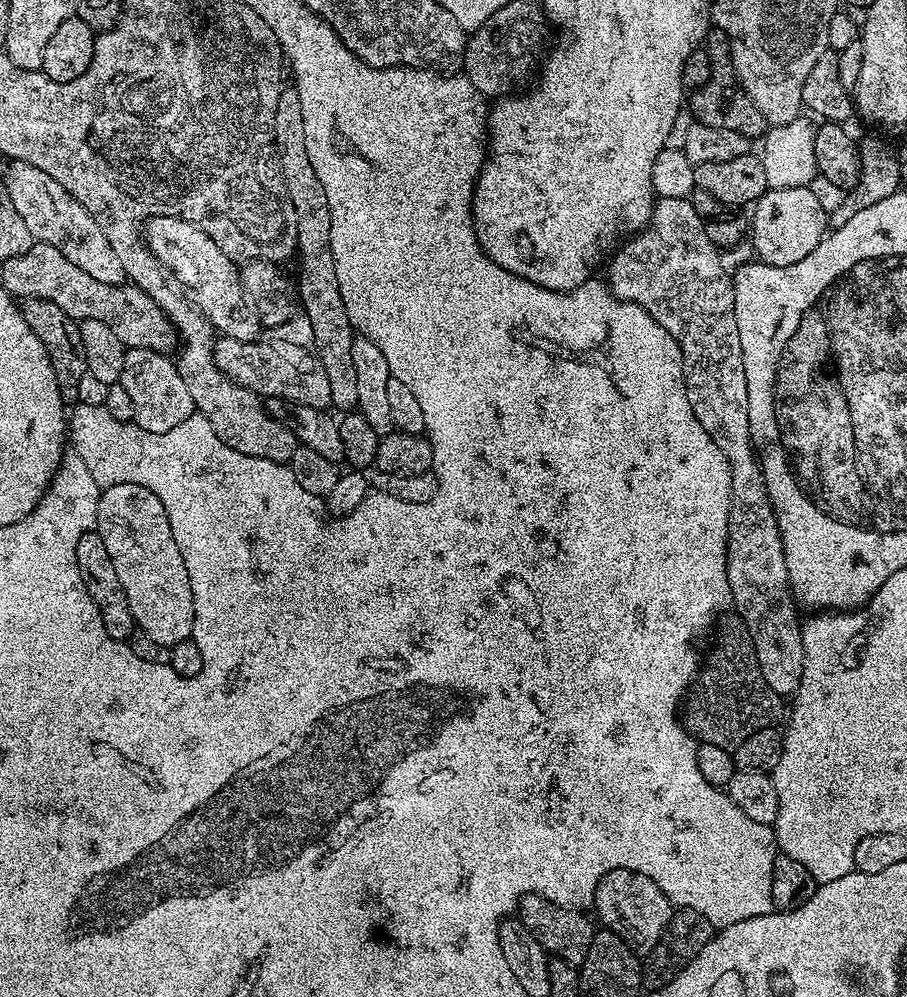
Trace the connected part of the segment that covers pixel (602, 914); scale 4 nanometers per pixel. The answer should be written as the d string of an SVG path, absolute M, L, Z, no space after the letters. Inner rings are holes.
M619 868L610 870L598 882L594 901L595 919L601 920L603 927L609 932L618 934L622 942L637 954L647 954L659 942L672 918L674 906L666 898L666 894L646 874Z

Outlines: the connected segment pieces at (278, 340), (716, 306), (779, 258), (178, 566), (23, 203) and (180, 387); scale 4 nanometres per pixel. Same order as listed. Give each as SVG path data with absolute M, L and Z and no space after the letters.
M293 315L282 326L261 331L250 342L225 339L223 343L224 348L213 347L216 364L240 387L249 388L261 398L283 400L293 406L327 409L331 405L330 378L326 378L322 358L318 358L307 316Z
M659 198L652 205L652 218L648 222L647 228L643 232L636 233L635 236L624 241L619 248L616 249L611 257L610 263L607 265L608 276L606 275L606 283L612 293L620 300L626 302L634 302L638 306L642 306L642 310L646 310L650 314L650 318L654 318L654 322L658 322L658 326L662 326L662 330L666 330L666 334L670 334L670 338L674 338L674 342L678 342L678 346L684 355L684 385L686 386L686 394L688 401L692 407L694 418L698 418L698 422L702 426L702 430L706 430L706 434L710 434L710 438L714 442L714 446L718 446L718 450L722 450L722 454L728 463L730 470L730 486L732 487L732 505L730 506L730 514L728 515L728 568L726 571L726 579L729 582L730 590L733 592L733 606L737 614L742 618L742 622L746 626L746 630L750 630L750 638L754 642L754 654L758 658L758 666L762 678L766 678L766 686L770 686L770 690L774 690L777 696L781 698L795 697L800 679L802 678L802 658L804 657L804 643L800 637L802 627L801 617L796 617L798 611L797 605L794 603L792 589L788 586L788 575L786 574L786 558L784 557L784 547L782 546L782 538L778 530L778 522L776 515L772 509L772 504L768 501L768 491L764 485L764 474L760 471L760 461L752 446L752 435L750 434L750 418L748 417L748 391L746 390L746 370L742 362L742 342L738 338L738 326L734 318L734 290L732 289L732 276L730 272L724 269L724 264L720 261L721 253L715 244L710 242L710 238L704 229L702 218L698 218L698 210L694 210L691 199L683 200L682 198Z
M773 188L756 201L750 212L750 240L761 261L774 266L802 262L806 254L822 242L830 228L830 216L824 204L807 188Z
M116 485L105 488L100 493L94 530L102 538L102 542L106 542L106 554L110 554L110 562L114 562L114 570L118 574L118 582L122 582L122 590L126 590L126 602L130 602L130 614L136 619L136 628L150 634L150 638L154 638L154 642L159 644L171 646L189 639L196 627L190 578L186 574L186 562L182 562L178 542L174 542L166 506L162 506L160 498L145 486Z
M21 160L11 161L7 166L2 182L10 194L10 202L14 202L14 210L22 214L22 222L26 222L26 230L30 230L33 241L62 250L64 257L74 262L78 270L90 274L90 278L98 278L98 282L125 283L122 262L118 262L114 250L110 250L102 226L90 218L86 209L65 188L58 186L46 170L38 170L38 166L30 166Z
M130 348L125 351L122 362L119 385L124 387L130 396L133 421L150 434L174 430L174 426L186 422L186 418L194 415L190 390L186 390L186 382L182 382L182 374L177 370L175 363L168 359L163 352Z

